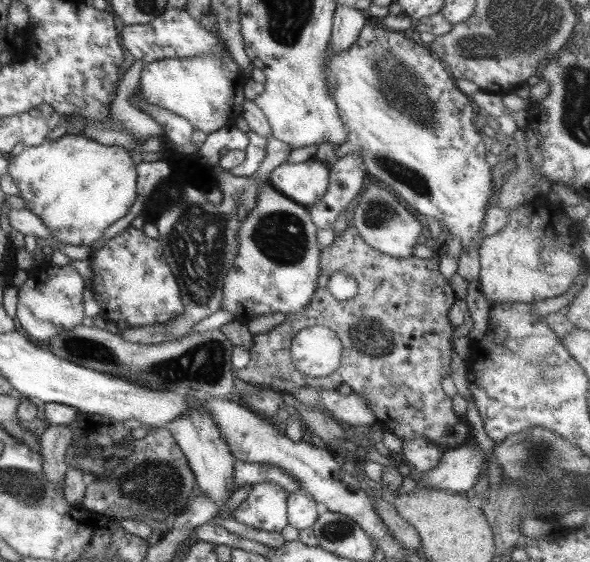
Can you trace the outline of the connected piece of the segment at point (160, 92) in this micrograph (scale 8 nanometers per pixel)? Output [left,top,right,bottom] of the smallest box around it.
[139,43,250,134]

